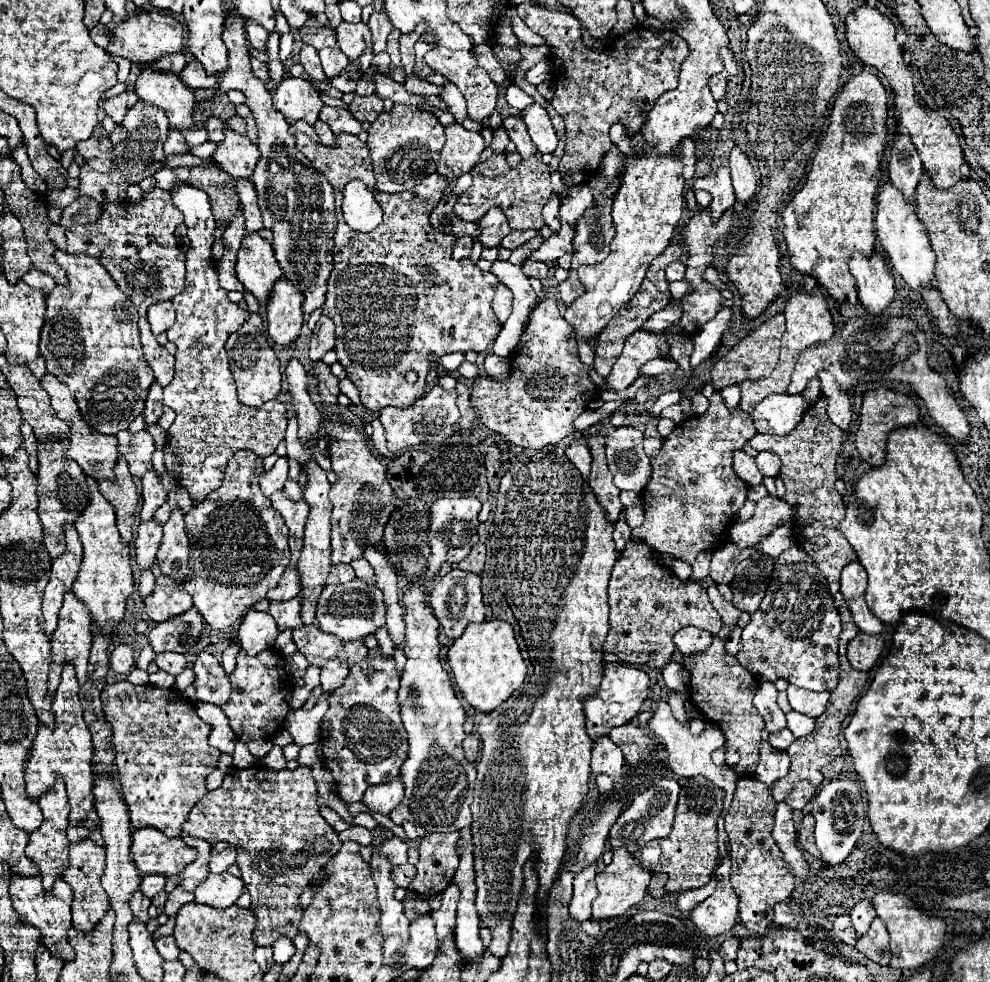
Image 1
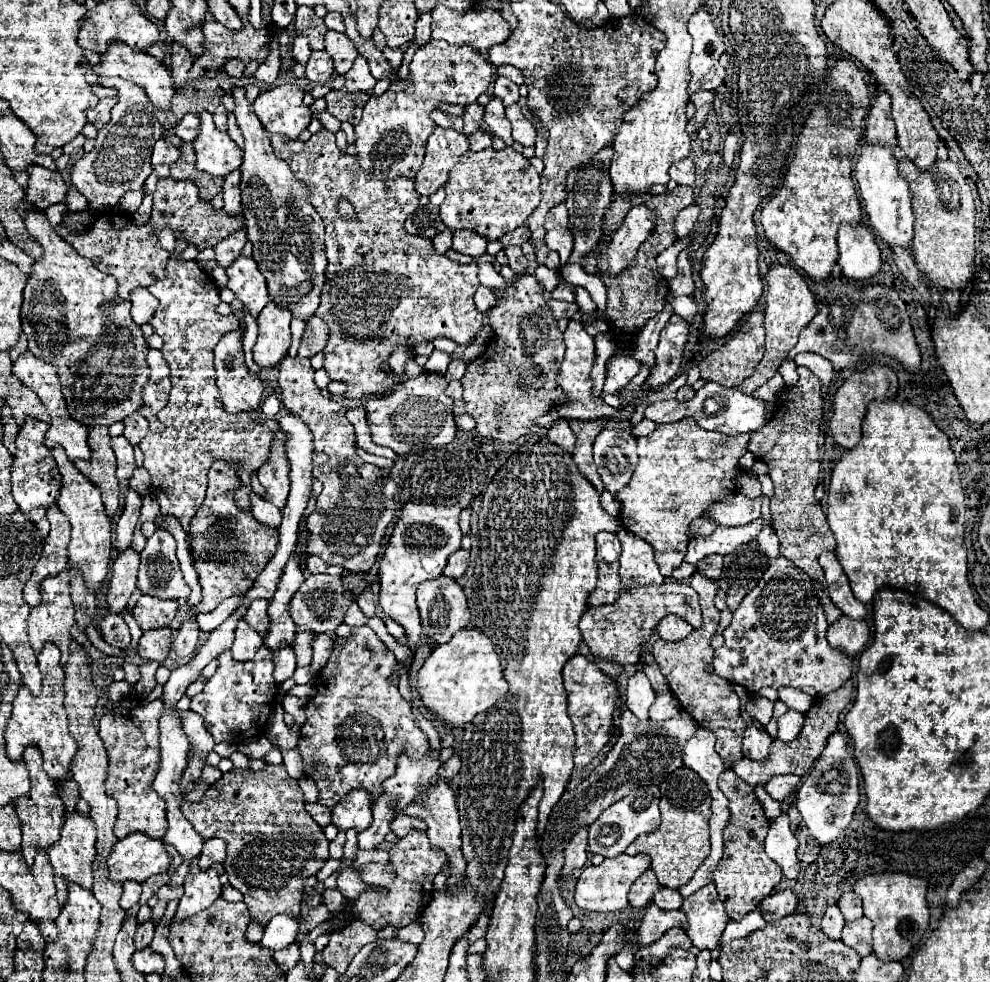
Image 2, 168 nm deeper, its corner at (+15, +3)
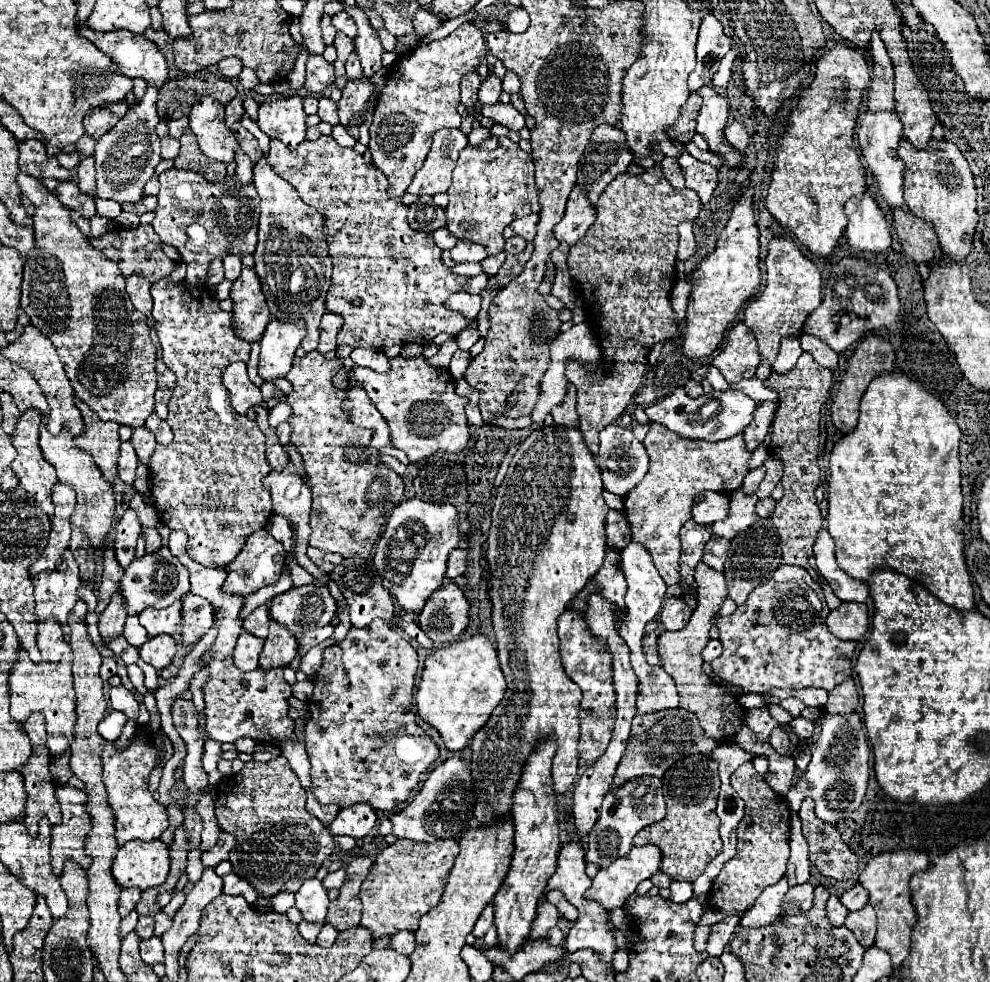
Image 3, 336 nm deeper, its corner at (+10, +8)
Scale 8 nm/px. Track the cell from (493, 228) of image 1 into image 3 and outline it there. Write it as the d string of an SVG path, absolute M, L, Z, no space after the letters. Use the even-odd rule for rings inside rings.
M460 240L452 250L450 250L452 260L458 262L482 262L488 256L488 250L480 244L474 244L470 240Z

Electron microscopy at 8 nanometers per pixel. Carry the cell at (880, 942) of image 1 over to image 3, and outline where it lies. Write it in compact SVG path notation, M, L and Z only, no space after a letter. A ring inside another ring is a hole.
M866 904L864 908L860 908L856 912L850 912L846 916L844 926L854 932L854 936L858 938L858 942L864 948L870 948L874 944L874 938L876 938L876 912L870 904Z

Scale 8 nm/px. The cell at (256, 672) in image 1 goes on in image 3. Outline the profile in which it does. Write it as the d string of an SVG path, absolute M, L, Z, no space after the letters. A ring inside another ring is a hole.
M178 530L170 534L170 552L188 568L190 572L190 592L206 598L214 608L214 618L218 620L218 636L210 648L212 660L206 664L208 680L202 686L204 692L204 704L206 704L206 732L210 738L218 742L234 742L242 736L252 738L256 744L272 744L276 748L282 748L284 740L294 740L294 720L288 716L288 698L292 696L290 684L282 676L282 668L274 670L252 670L242 672L232 662L232 652L236 646L236 640L242 632L240 622L240 610L242 610L242 596L236 594L224 594L222 584L226 580L224 568L206 568L198 562L194 562L186 554L186 532Z

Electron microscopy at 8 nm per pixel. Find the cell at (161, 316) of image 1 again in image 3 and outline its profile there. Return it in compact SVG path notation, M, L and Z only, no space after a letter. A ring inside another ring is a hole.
M134 274L134 276L128 276L126 278L126 290L128 290L128 296L134 304L136 310L140 310L142 314L150 316L152 314L152 296L150 296L150 282L144 280L142 276Z

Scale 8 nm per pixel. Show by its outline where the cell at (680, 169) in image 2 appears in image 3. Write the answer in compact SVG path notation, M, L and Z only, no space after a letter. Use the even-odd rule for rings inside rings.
M664 158L660 166L662 166L662 172L664 172L666 180L668 180L676 190L682 190L682 188L684 188L684 176L682 176L682 170L680 170L676 158Z

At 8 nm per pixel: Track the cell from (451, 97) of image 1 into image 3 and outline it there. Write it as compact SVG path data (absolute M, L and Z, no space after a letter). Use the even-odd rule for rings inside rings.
M346 6L346 12L350 12L350 16L354 18L354 22L358 26L358 36L354 40L354 46L360 56L360 62L362 62L362 72L364 72L364 76L374 76L382 68L380 58L382 58L384 48L380 46L376 30L370 26L368 16L364 14L362 8Z

